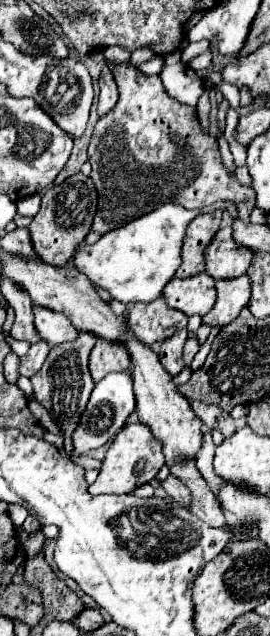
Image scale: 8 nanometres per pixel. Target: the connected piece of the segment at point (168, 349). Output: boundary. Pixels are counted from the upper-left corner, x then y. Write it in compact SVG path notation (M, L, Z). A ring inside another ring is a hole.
M180 330L176 332L172 338L166 338L162 344L160 344L160 362L162 366L172 374L172 376L178 376L184 368L184 360L182 360L182 348L184 348L184 342L188 338L188 330Z

